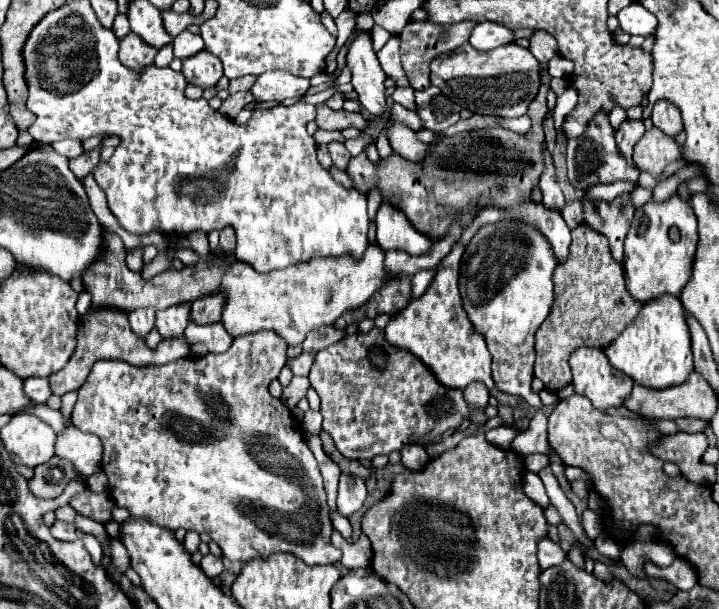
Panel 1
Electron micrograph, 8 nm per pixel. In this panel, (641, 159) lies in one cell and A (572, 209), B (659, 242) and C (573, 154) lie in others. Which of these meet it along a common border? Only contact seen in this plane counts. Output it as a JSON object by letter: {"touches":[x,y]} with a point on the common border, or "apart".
{"A":"apart","B":"apart","C":{"touches":[636,165]}}

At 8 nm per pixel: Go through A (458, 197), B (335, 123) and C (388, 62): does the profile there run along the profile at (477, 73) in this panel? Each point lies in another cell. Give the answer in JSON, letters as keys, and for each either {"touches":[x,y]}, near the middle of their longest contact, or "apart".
{"A":{"touches":[534,98]},"B":"apart","C":"apart"}

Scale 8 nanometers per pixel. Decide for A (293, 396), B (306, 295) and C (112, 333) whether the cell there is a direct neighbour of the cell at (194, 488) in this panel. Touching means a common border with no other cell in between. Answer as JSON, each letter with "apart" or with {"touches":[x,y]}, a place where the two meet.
{"A":{"touches":[285,404]},"B":{"touches":[264,330]},"C":{"touches":[130,363]}}

